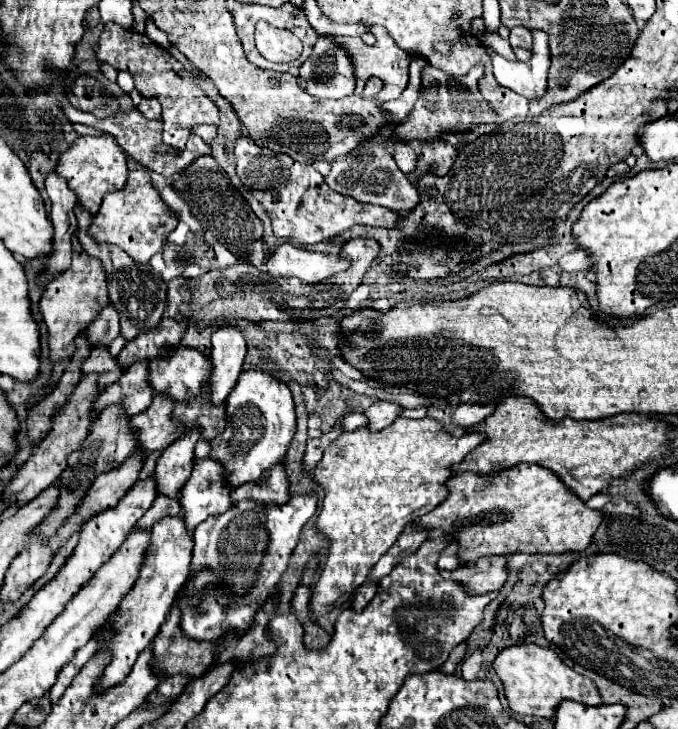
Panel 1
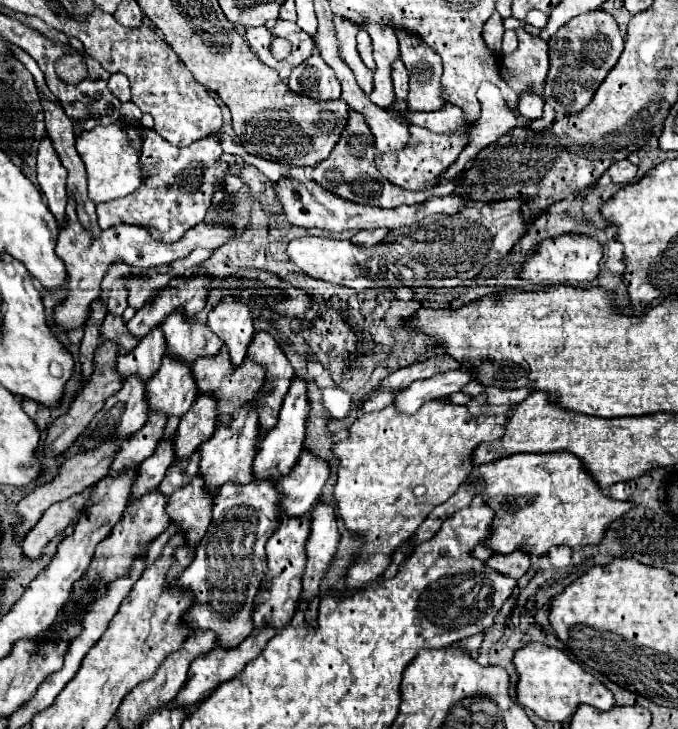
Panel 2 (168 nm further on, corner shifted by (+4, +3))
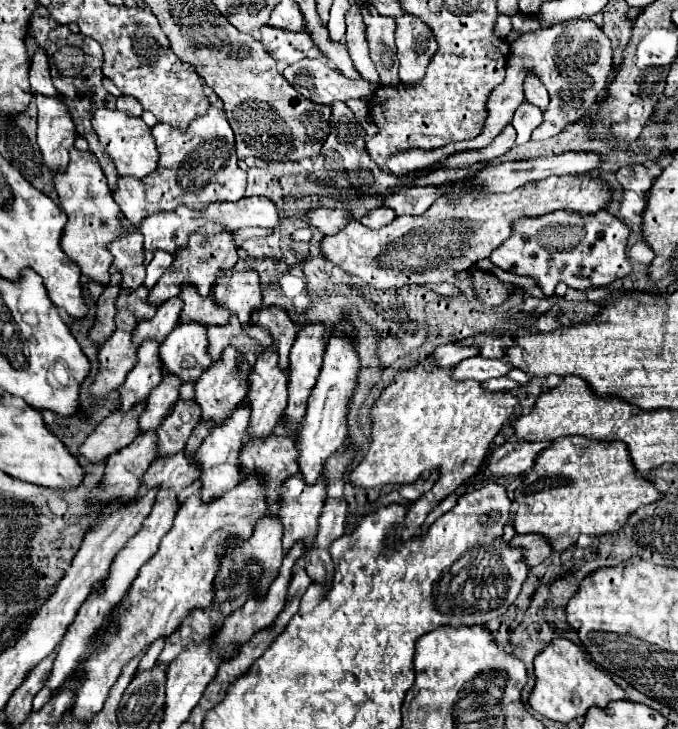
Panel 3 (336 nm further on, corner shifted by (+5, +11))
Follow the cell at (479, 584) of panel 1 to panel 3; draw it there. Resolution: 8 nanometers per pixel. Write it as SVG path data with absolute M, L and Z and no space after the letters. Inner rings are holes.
M520 534L520 542L510 542L510 546L522 548L524 564L530 566L538 566L542 560L546 560L552 554L548 542L538 534Z

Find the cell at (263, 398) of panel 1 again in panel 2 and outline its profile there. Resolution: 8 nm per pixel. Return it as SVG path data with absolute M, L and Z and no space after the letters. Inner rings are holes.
M255 332L247 356L267 368L267 380L259 390L259 400L251 402L259 412L259 424L261 424L259 442L261 442L263 436L277 424L283 396L287 394L295 372L285 352L281 350L279 342L269 332Z

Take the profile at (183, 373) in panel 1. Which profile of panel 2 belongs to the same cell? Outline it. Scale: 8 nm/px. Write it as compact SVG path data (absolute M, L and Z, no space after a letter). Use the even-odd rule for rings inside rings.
M177 308L163 324L161 324L167 340L167 354L193 364L199 356L215 356L223 346L207 324L197 324L189 316L185 316L183 308Z

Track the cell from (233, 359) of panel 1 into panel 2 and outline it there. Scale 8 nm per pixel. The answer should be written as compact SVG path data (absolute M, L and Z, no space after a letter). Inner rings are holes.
M219 302L209 312L209 328L225 342L235 366L243 364L253 338L253 314L245 302Z

